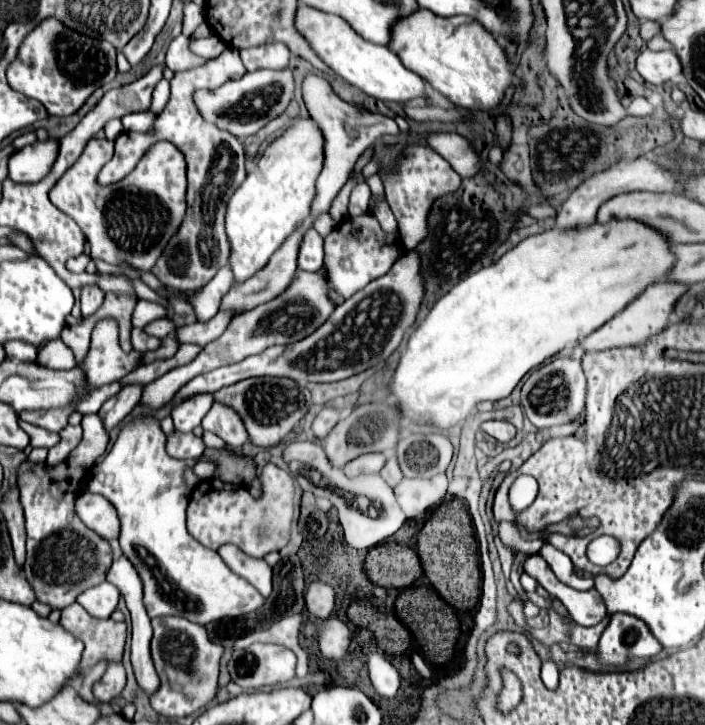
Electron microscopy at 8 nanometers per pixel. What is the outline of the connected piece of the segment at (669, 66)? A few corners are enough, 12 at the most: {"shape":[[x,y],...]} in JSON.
{"shape":[[645,49],[637,71],[661,85],[681,75],[675,51]]}

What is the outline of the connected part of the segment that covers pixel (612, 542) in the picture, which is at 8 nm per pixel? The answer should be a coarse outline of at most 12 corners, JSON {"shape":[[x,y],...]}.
{"shape":[[601,535],[589,543],[591,563],[605,567],[619,557],[615,537]]}

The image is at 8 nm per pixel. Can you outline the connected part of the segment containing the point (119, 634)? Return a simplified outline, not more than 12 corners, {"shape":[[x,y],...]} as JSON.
{"shape":[[79,603],[59,621],[85,643],[81,673],[119,661],[125,623],[95,619]]}

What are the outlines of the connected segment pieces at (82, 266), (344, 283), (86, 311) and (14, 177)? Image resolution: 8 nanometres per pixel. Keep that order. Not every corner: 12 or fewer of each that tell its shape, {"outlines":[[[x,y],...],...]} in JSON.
{"outlines":[[[83,253],[69,259],[66,267],[72,272],[85,271],[90,256]],[[373,215],[325,237],[327,279],[347,299],[401,251]],[[93,287],[81,289],[83,317],[103,305],[103,293]],[[57,139],[9,157],[7,177],[37,183],[53,165]]]}

